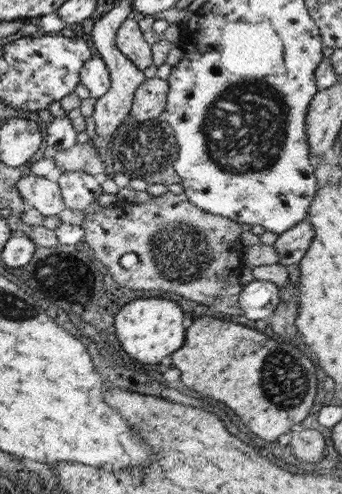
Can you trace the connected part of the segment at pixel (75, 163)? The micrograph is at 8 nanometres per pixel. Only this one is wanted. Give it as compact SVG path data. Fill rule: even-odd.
M90 141L74 143L70 148L57 151L52 160L57 169L56 175L72 171L82 171L98 178L105 175L105 164Z

